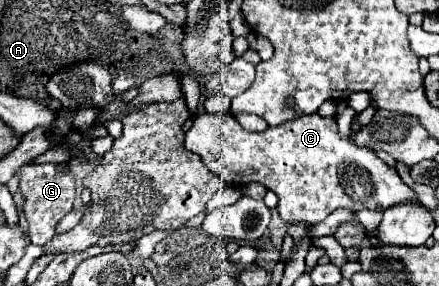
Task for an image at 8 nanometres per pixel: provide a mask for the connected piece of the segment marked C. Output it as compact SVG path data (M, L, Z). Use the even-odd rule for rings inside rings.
M204 113L194 119L194 125L186 133L184 145L188 151L196 153L202 163L212 171L218 173L226 185L244 187L248 183L260 183L266 189L278 195L278 215L282 221L302 221L302 223L320 223L338 207L348 207L352 211L360 209L386 209L390 205L402 201L414 201L414 191L402 183L396 169L388 167L382 159L376 157L374 151L358 147L352 143L350 137L338 133L338 125L334 117L320 117L318 113L300 115L290 121L280 123L278 127L268 127L266 131L254 133L240 127L240 123L230 115L212 115Z

